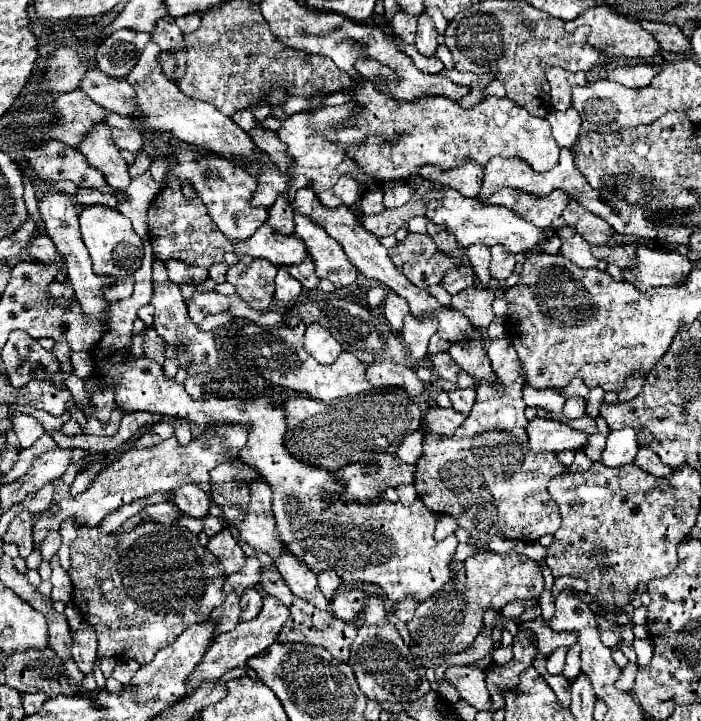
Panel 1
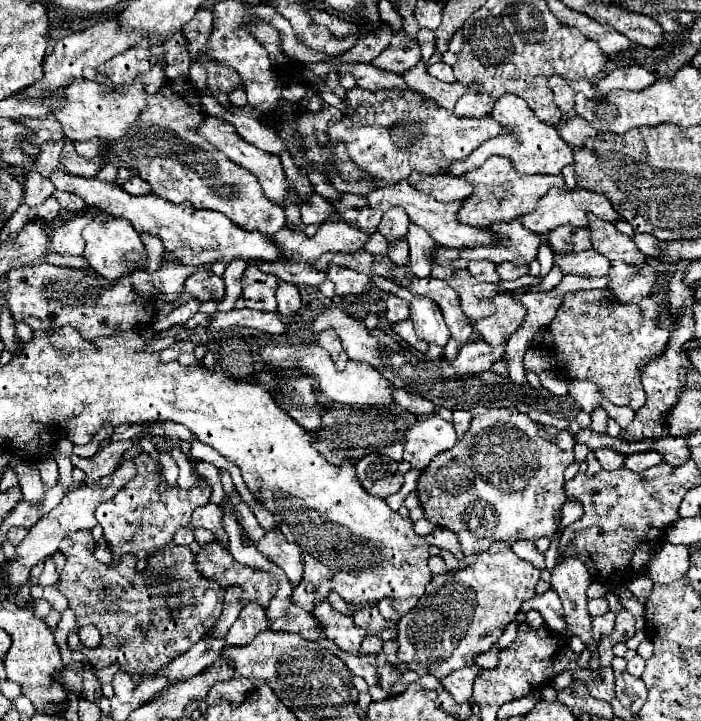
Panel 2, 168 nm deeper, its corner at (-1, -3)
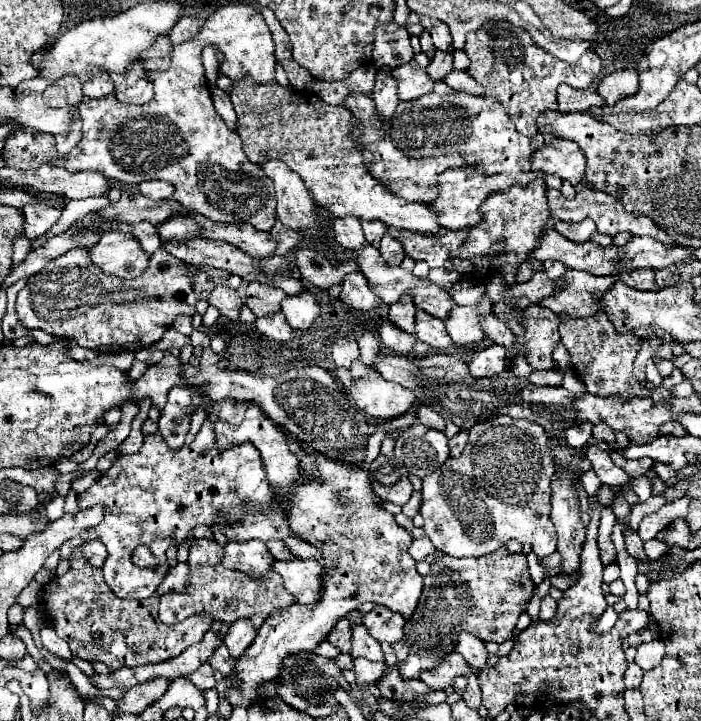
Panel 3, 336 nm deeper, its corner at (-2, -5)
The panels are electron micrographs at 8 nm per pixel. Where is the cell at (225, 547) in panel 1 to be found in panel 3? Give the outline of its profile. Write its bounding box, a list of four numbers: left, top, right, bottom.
[159,540,297,638]

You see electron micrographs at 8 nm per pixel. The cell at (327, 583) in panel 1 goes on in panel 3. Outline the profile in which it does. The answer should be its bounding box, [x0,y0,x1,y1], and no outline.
[327,618,351,654]

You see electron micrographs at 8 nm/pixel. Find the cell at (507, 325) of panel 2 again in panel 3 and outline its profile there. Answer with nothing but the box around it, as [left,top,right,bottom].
[513,304,561,370]

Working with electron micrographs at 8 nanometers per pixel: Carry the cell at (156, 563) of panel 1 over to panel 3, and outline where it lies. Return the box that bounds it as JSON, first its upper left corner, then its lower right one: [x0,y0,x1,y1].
[41,546,211,670]

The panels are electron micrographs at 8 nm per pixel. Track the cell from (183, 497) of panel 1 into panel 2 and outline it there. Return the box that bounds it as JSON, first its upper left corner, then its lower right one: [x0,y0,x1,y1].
[190,502,228,548]

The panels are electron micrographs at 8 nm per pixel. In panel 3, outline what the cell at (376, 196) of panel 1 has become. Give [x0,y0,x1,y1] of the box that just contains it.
[361,220,385,248]

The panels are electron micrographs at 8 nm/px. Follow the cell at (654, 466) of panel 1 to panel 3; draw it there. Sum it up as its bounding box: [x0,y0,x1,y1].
[609,450,653,476]

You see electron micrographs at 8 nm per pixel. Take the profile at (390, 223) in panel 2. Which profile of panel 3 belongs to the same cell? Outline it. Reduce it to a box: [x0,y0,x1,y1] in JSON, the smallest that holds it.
[379,234,405,266]

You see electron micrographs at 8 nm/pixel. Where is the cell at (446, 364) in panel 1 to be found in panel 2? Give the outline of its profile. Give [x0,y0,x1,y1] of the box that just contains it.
[452,340,504,374]

